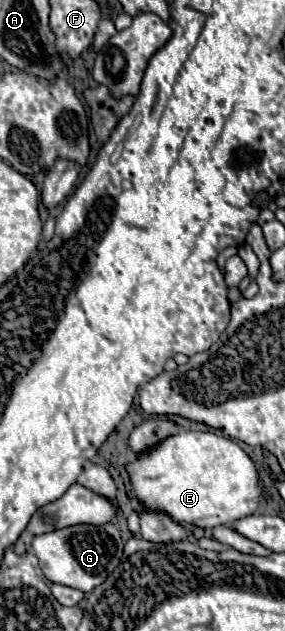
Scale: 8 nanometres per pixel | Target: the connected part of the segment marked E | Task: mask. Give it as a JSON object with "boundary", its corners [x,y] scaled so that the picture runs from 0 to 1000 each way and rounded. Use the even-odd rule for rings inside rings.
{"boundary":[[[621,685],[614,691],[593,691],[586,697],[572,697],[572,704],[558,704],[558,710],[523,710],[516,716],[488,716],[446,739],[446,751],[453,751],[453,764],[460,764],[460,789],[481,792],[516,811],[586,811],[586,818],[600,818],[614,827],[628,830],[684,830],[698,837],[754,837],[754,834],[811,834],[811,827],[846,824],[860,818],[895,815],[916,805],[916,789],[923,789],[923,773],[916,773],[916,761],[909,751],[895,745],[895,735],[874,729],[874,723],[796,691],[761,691],[747,685]]]}

